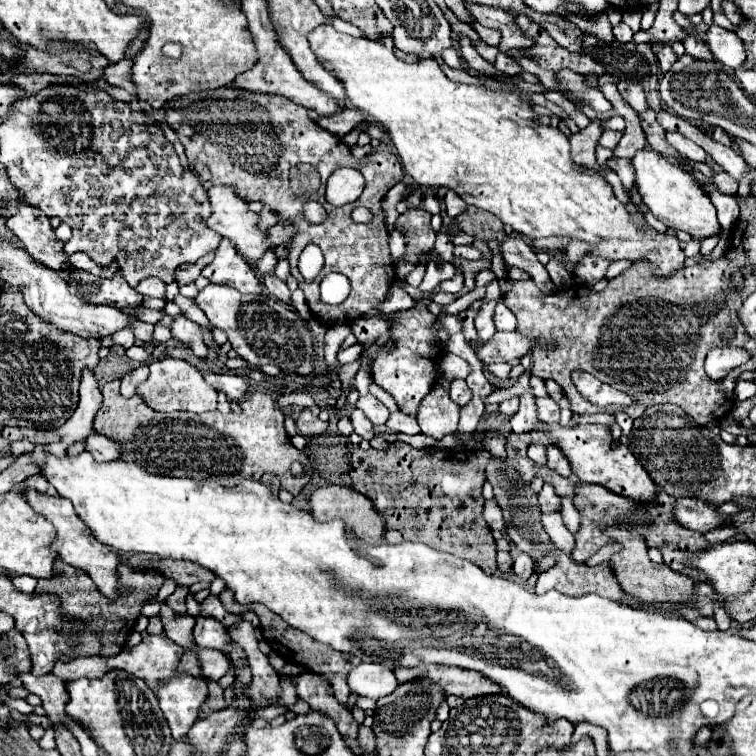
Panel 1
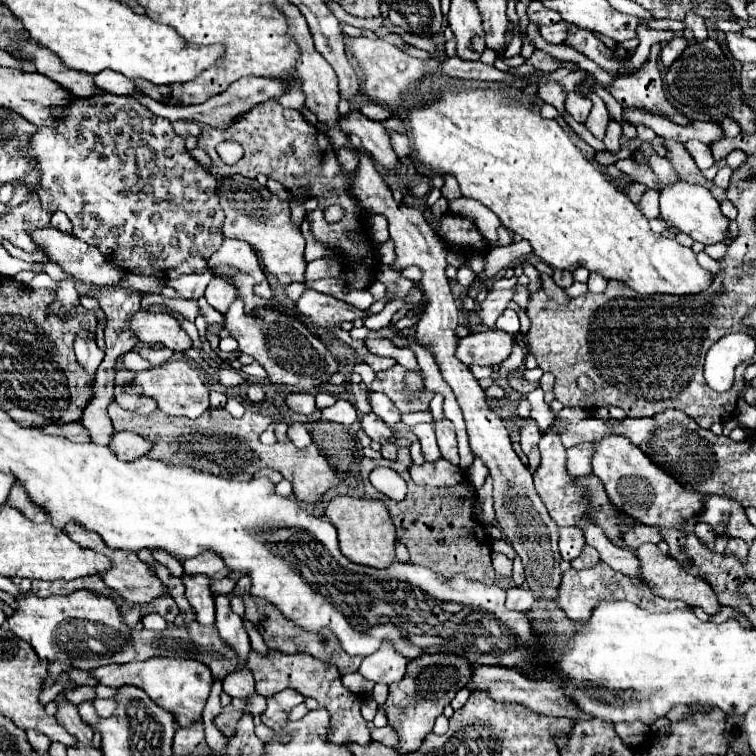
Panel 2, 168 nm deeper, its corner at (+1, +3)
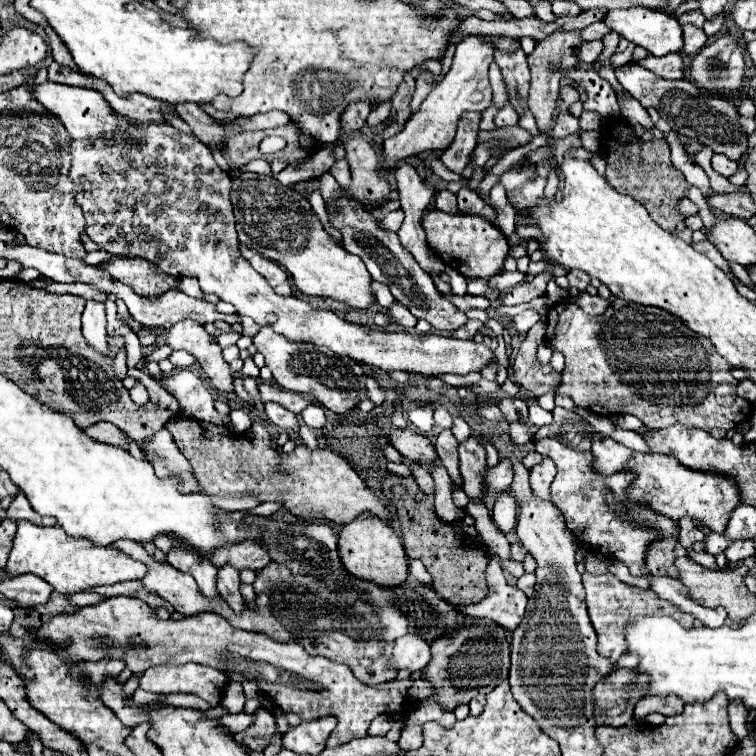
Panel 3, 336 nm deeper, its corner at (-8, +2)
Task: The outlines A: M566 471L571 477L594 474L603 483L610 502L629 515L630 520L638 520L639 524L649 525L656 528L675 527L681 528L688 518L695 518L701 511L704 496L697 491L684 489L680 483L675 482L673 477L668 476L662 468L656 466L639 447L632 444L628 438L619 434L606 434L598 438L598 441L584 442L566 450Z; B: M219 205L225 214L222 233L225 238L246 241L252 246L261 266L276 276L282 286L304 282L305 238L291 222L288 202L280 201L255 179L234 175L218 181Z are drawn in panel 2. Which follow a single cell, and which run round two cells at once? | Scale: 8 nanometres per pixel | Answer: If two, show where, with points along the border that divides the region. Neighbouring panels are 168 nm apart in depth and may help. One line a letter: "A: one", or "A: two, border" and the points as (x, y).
A: two, border (592, 443), (591, 458), (591, 473)
B: one

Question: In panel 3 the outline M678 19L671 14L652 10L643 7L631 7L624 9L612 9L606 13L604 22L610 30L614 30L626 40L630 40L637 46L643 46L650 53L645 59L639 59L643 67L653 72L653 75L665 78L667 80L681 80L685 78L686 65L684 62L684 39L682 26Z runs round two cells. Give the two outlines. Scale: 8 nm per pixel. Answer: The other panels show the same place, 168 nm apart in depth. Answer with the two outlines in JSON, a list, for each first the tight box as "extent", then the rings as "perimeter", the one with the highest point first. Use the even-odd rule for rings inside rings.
[{"extent":[604,7,684,56],"perimeter":[[[631,7],[624,9],[612,9],[606,13],[604,22],[610,30],[614,30],[626,40],[630,40],[637,46],[643,46],[653,56],[666,56],[669,53],[682,53],[684,39],[682,26],[678,19],[671,14],[643,7]]]},{"extent":[638,53,687,80],"perimeter":[[[669,53],[659,57],[649,55],[645,59],[639,59],[638,63],[653,72],[653,75],[667,80],[681,80],[687,72],[683,57],[682,53]]]}]

